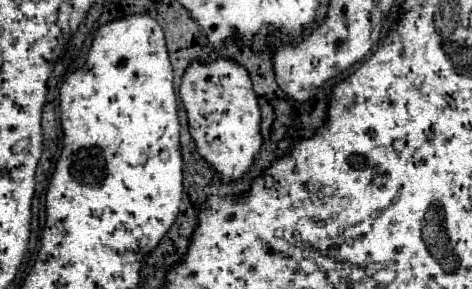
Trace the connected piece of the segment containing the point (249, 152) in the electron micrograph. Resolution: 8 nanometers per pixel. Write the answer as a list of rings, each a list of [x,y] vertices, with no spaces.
[[[223,58],[213,64],[201,64],[195,60],[181,78],[179,96],[189,118],[189,132],[201,158],[225,184],[241,178],[253,166],[263,144],[261,110],[247,70],[241,64]]]

